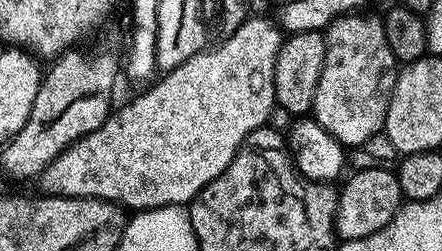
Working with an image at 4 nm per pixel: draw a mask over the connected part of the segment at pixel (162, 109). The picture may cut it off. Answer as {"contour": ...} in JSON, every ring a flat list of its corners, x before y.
{"contour":[[245,19,236,32,219,45,221,48,217,52,212,52,213,50,198,52,176,68,165,71,161,75,164,77,160,81,157,79,155,83,148,86,153,86,153,88,146,89,141,96,134,97,129,104,124,104,121,108,119,105,115,111,104,119,102,126,98,126,98,130,81,136,79,140,75,140,73,144,68,145,66,150,62,150,62,154,58,154,58,158,54,158,54,162,50,162,50,166,46,166,46,170,40,173,38,177,39,191,50,196,91,196,94,200,110,200,119,202,128,210,161,208,167,204,187,205,210,181,218,178,218,174,222,174,222,170,226,170,226,166,230,166,234,154,240,149,244,139,254,130,263,128,269,123,268,115,271,114,272,108,275,109,277,107,272,78,276,54,280,49,281,43,282,32,279,27,276,27,274,24,273,26,267,24,264,20]]}

